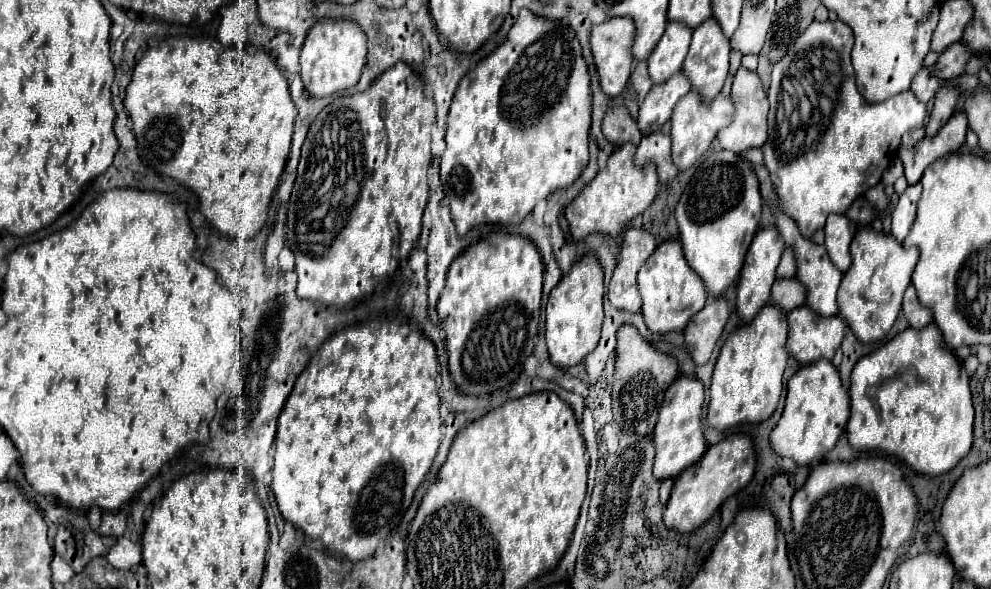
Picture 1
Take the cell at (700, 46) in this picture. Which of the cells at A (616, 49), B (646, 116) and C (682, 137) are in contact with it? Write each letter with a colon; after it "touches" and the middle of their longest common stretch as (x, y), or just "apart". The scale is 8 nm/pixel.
A: apart
B: touches (687, 77)
C: touches (703, 96)

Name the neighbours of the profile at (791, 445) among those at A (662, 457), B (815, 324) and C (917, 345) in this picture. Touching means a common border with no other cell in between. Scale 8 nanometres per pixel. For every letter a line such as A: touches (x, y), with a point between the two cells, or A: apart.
A: apart
B: touches (816, 361)
C: touches (850, 410)

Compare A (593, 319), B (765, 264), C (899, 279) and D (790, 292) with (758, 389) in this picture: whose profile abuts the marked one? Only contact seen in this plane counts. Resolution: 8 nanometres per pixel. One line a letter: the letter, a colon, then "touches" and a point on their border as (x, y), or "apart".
A: apart
B: touches (755, 314)
C: apart
D: touches (778, 307)

